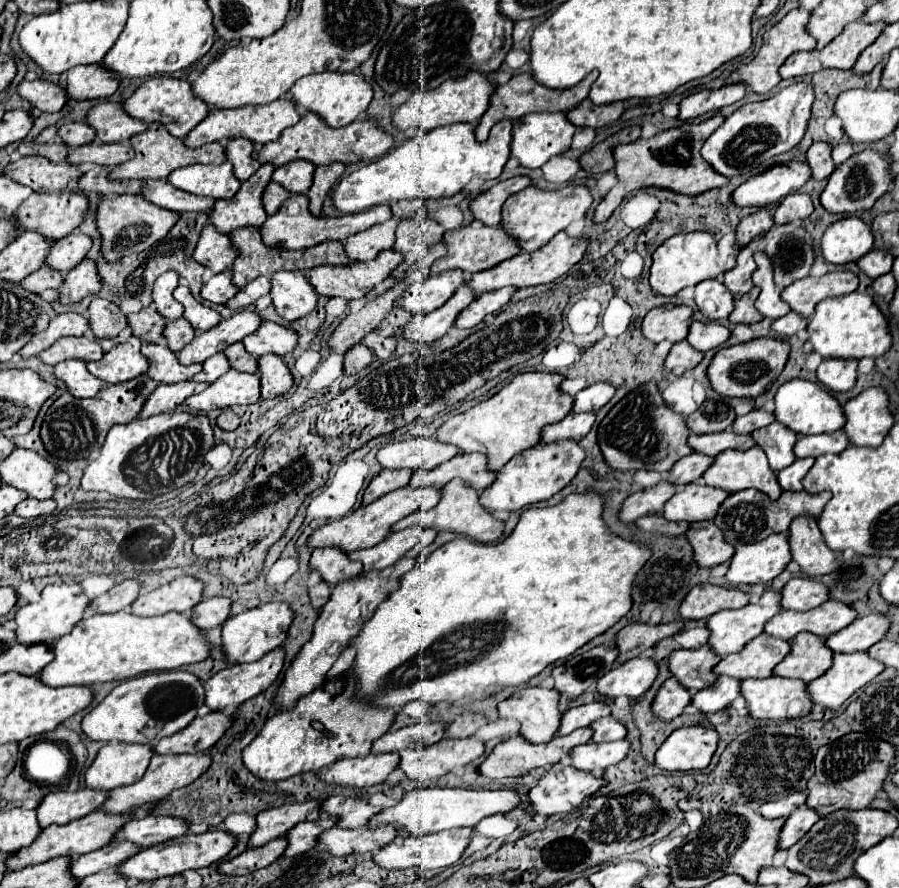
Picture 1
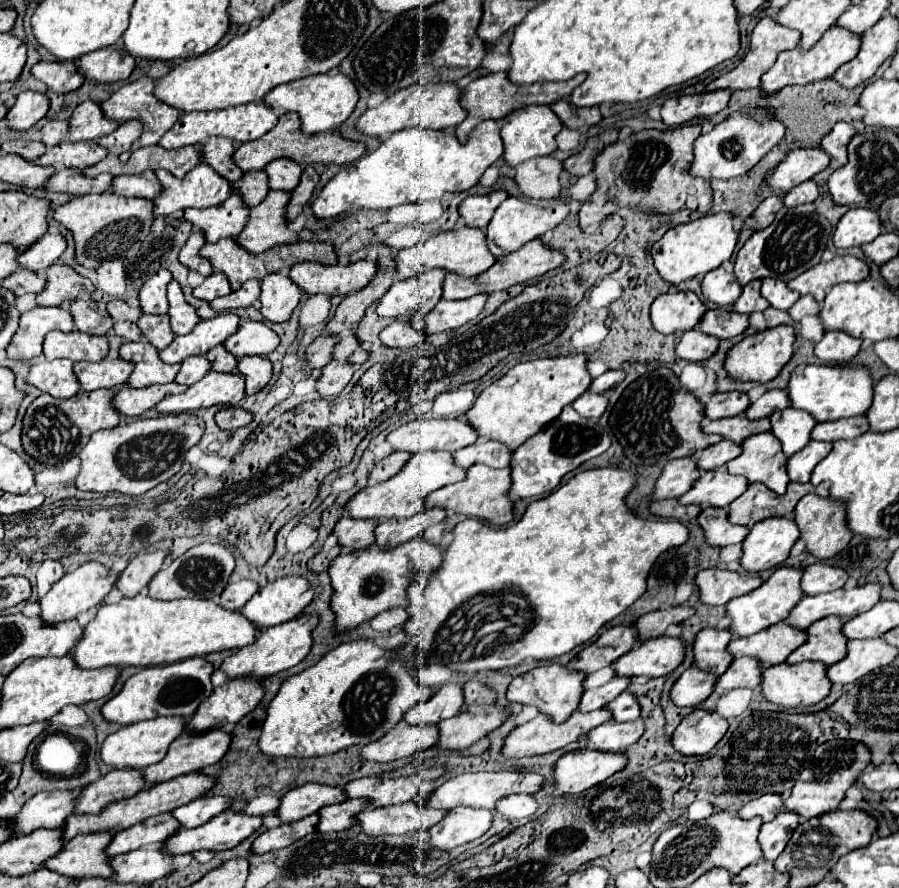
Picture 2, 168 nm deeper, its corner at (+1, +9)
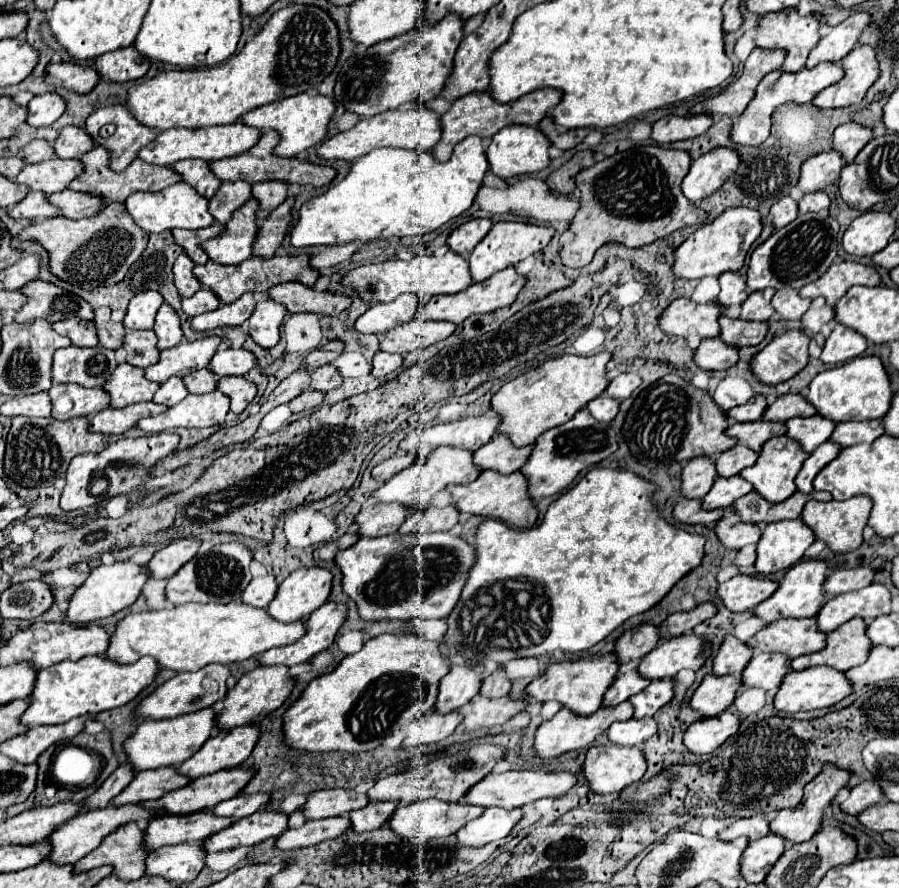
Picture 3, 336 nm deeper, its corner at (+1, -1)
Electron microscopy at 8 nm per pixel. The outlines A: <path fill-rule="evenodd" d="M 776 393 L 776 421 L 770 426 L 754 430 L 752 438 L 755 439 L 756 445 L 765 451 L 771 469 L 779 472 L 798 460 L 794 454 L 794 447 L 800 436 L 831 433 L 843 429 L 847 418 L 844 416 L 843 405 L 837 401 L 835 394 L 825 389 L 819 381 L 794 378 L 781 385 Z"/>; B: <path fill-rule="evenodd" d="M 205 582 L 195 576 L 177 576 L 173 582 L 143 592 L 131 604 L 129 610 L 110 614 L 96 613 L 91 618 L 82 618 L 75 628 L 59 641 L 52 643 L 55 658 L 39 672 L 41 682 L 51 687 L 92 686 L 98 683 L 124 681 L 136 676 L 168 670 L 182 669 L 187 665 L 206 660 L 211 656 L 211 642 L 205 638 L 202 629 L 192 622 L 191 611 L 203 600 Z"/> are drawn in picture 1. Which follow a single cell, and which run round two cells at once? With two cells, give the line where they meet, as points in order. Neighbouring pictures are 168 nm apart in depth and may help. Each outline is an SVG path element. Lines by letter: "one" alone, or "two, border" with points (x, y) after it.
A: two, border (776, 421), (780, 421), (800, 435)
B: two, border (129, 610), (141, 616), (159, 615), (171, 610), (190, 614)

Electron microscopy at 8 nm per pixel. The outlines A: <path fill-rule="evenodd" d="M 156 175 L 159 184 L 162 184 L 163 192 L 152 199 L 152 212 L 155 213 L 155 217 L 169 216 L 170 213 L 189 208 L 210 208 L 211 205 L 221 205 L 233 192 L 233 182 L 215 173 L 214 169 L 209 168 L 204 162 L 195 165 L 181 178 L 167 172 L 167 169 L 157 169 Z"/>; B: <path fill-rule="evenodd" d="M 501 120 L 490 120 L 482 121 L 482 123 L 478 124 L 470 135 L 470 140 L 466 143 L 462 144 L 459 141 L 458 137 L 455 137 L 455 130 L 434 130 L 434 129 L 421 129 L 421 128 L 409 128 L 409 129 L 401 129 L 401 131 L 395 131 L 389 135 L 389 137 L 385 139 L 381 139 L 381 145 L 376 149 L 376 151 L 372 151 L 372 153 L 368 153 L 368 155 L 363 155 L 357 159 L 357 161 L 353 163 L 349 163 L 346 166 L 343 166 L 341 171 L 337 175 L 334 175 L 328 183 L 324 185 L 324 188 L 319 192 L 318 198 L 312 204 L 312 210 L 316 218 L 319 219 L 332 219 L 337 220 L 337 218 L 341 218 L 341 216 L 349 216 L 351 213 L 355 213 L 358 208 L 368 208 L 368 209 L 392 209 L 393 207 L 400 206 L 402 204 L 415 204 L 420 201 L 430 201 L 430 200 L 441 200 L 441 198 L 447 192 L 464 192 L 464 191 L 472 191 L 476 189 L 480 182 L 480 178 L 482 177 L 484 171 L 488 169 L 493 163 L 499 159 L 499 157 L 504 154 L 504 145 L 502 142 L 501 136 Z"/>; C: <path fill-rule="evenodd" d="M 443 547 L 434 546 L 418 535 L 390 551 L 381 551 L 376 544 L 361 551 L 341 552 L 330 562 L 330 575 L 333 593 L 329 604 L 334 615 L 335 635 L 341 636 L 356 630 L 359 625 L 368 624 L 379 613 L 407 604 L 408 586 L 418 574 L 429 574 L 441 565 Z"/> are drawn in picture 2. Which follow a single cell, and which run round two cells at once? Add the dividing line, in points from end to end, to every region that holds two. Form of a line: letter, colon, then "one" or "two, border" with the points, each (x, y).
A: one
B: one
C: one

